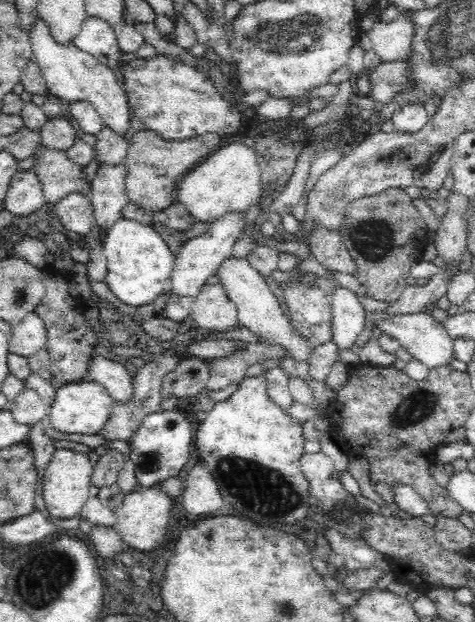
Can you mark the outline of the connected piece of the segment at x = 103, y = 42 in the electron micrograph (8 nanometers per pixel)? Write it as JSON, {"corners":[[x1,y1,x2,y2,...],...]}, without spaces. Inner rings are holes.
{"corners":[[89,16,72,42,114,70,119,81,122,79,122,74,116,69,122,53,114,29,107,21]]}

